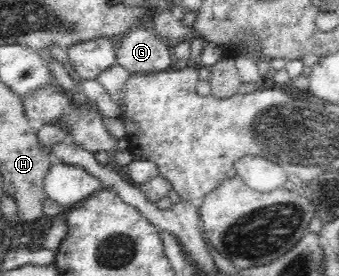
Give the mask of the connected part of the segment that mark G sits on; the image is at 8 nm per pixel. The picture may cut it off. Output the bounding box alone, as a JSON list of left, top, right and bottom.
[114,24,174,74]

